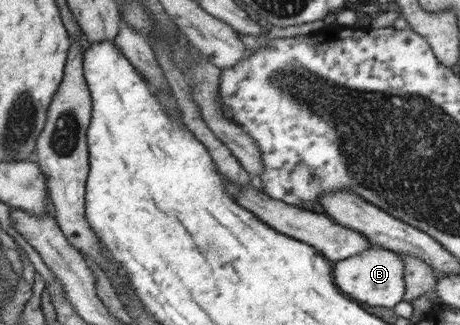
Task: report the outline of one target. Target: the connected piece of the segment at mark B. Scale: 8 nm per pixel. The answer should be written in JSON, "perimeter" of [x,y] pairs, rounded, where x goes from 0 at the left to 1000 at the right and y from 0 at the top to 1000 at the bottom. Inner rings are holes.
{"perimeter":[[[811,760],[802,772],[726,803],[722,812],[728,812],[722,822],[728,874],[776,926],[793,929],[802,942],[839,942],[854,951],[876,923],[880,822],[863,778],[830,760]]]}

